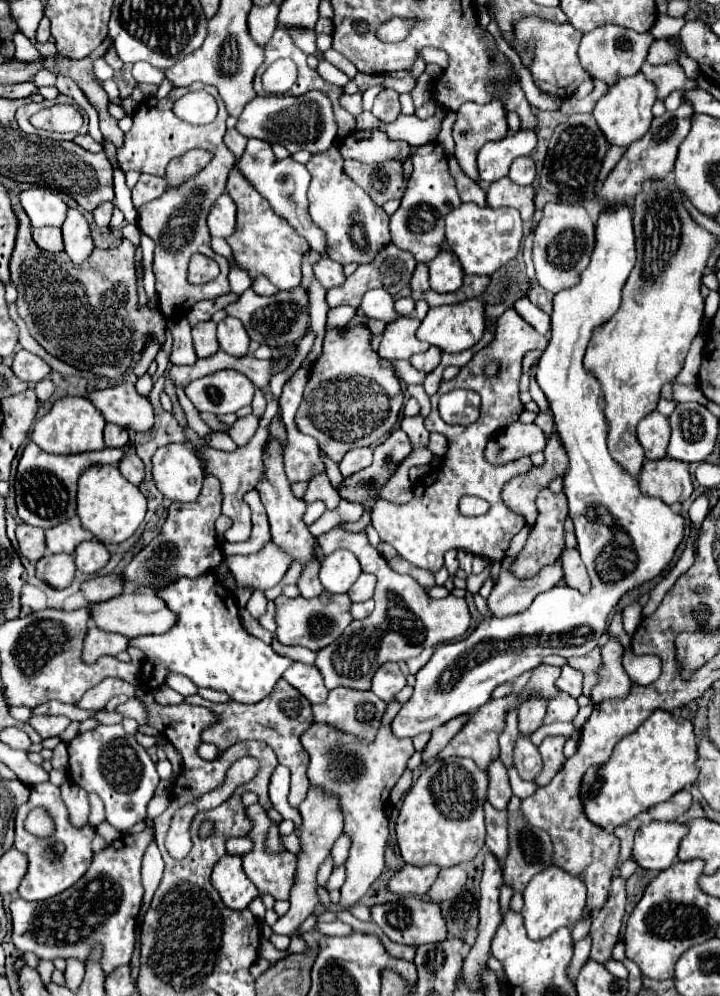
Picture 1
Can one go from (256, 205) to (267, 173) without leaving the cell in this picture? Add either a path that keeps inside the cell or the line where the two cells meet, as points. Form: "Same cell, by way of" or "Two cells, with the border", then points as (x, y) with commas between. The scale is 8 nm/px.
Two cells, with the border (237, 163), (243, 175), (269, 201), (275, 213), (286, 219), (299, 235), (307, 239), (310, 249)

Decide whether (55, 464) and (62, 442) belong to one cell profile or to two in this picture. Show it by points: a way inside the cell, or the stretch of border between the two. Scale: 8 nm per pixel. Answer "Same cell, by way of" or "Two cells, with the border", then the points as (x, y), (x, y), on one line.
Two cells, with the border (29, 439), (33, 440), (41, 449), (43, 449), (43, 451), (59, 455), (77, 454), (85, 451), (100, 451), (101, 449), (106, 448)

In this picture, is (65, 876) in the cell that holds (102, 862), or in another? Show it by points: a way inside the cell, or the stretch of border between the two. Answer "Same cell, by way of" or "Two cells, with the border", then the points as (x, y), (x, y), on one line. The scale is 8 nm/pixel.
Two cells, with the border (20, 898), (30, 902), (39, 902), (59, 896), (59, 893), (63, 893), (63, 891), (73, 887), (87, 873), (94, 853)

